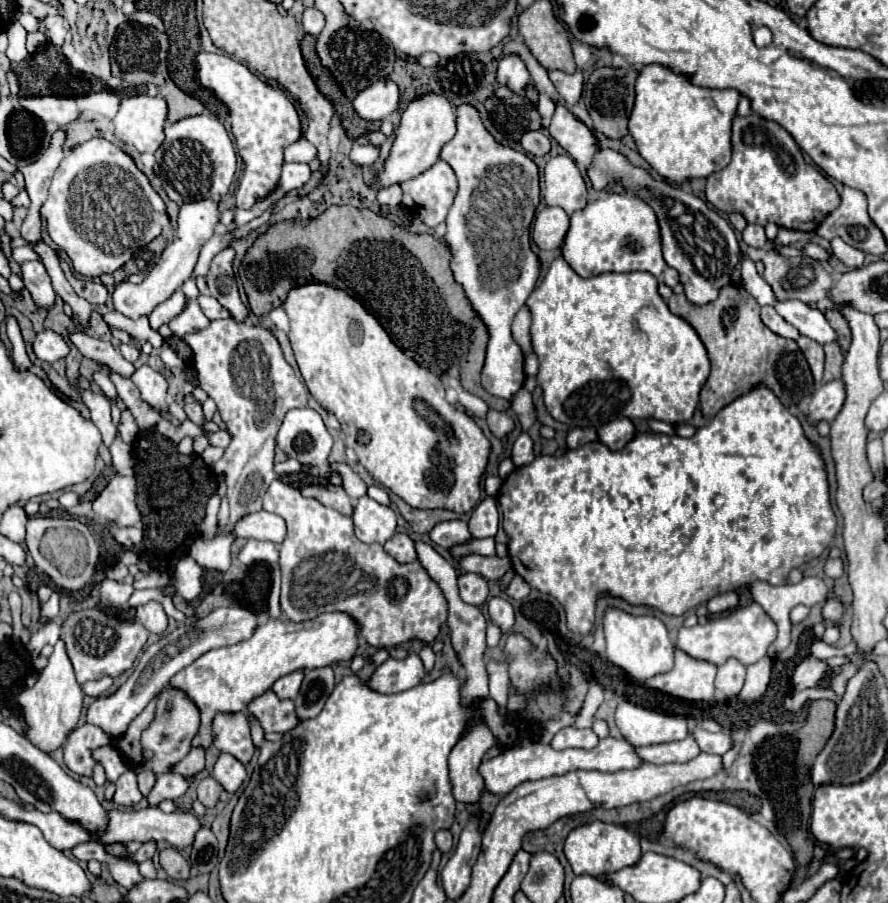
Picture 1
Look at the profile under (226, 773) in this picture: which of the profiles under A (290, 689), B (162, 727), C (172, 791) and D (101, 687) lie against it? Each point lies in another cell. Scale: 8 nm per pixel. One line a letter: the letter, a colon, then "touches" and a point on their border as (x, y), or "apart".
A: apart
B: apart
C: apart
D: apart

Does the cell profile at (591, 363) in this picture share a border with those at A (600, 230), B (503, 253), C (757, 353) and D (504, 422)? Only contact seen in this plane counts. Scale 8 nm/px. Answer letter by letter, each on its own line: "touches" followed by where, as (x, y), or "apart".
A: touches (605, 272)
B: touches (529, 295)
C: touches (701, 342)
D: apart

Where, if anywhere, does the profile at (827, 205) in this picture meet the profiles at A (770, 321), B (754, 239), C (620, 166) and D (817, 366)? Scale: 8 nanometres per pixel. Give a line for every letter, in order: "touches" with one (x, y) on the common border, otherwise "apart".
A: apart
B: touches (755, 223)
C: touches (713, 207)
D: apart

